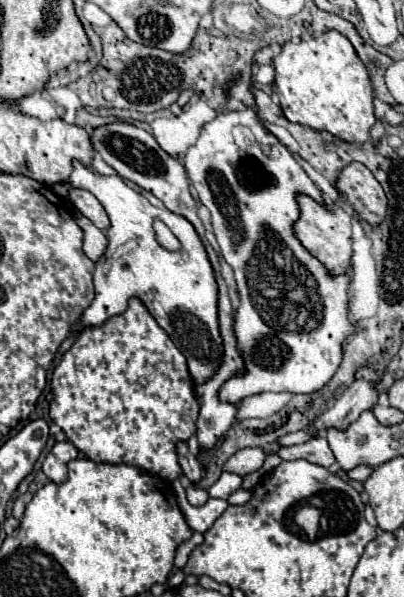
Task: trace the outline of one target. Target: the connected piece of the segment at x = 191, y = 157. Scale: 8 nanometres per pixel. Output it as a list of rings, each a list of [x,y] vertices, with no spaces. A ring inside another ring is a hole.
[[[254,109],[220,113],[214,121],[206,123],[196,145],[188,149],[184,167],[200,201],[210,209],[214,235],[218,237],[222,257],[234,269],[240,297],[240,307],[234,311],[234,335],[236,347],[244,359],[244,375],[234,375],[220,387],[220,401],[238,405],[242,399],[266,391],[314,393],[322,389],[342,361],[344,339],[354,333],[354,327],[348,323],[350,275],[328,275],[324,265],[312,257],[292,233],[292,223],[300,215],[294,197],[306,193],[322,203],[322,193],[286,147],[266,133]]]

